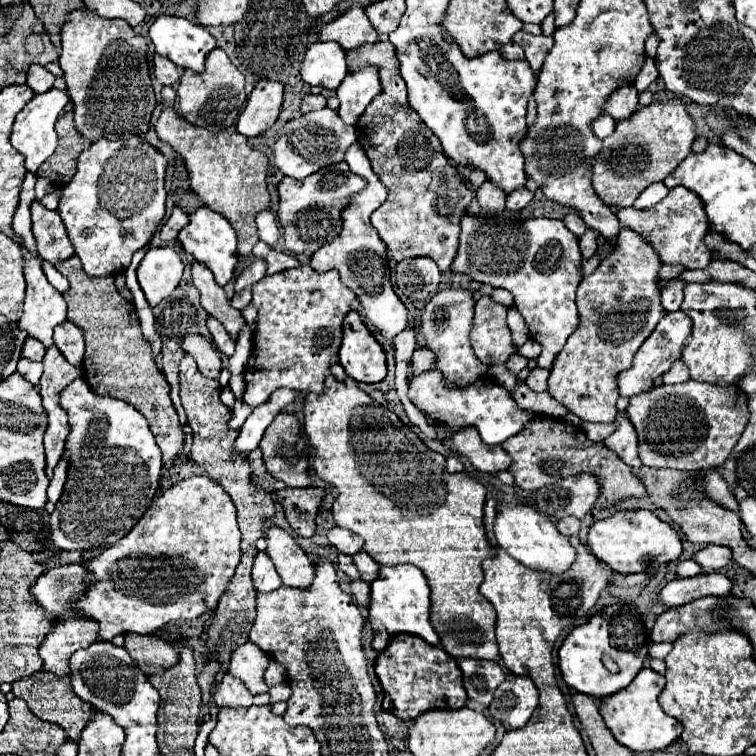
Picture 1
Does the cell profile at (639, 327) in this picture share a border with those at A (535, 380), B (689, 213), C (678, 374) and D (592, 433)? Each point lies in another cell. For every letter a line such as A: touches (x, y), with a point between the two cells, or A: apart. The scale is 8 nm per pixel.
A: touches (547, 380)
B: touches (645, 240)
C: apart
D: touches (597, 422)

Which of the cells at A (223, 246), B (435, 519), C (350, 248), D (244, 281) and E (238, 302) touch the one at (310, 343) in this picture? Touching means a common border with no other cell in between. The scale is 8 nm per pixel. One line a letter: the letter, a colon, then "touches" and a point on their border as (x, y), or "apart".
A: apart
B: touches (323, 387)
C: touches (338, 275)
D: touches (259, 280)
E: touches (252, 295)

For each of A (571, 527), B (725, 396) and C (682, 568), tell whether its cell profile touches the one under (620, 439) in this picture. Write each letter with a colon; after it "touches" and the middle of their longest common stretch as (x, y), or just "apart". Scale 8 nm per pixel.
A: apart
B: touches (636, 437)
C: apart

